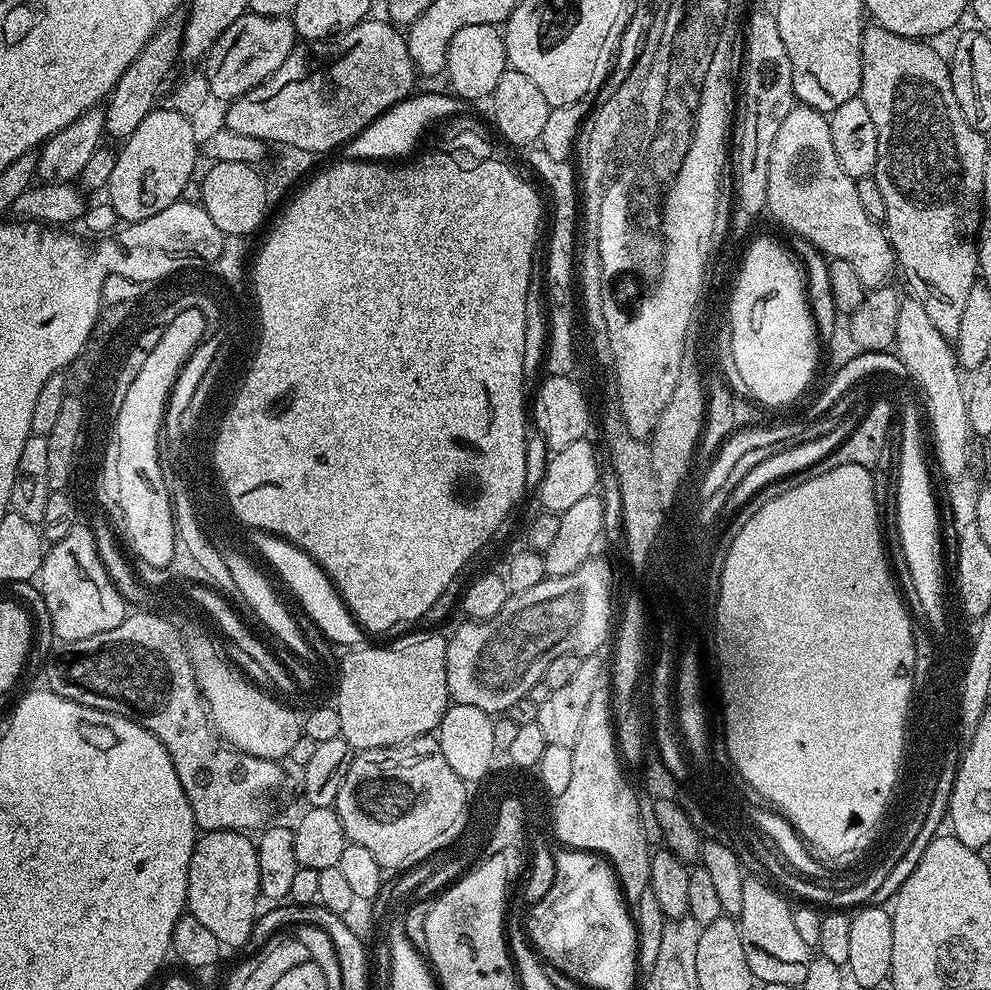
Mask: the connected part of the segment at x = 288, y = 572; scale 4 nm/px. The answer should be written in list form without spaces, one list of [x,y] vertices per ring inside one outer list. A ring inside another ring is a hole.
[[[260,536],[260,540],[253,542],[251,547],[256,552],[260,552],[276,570],[313,624],[330,641],[346,646],[345,648],[359,647],[365,641],[366,636],[363,629],[352,632],[352,628],[355,628],[357,623],[348,624],[348,620],[344,620],[344,611],[347,607],[341,600],[340,593],[334,593],[329,584],[324,584],[324,576],[320,576],[320,572],[316,572],[316,568],[312,568],[312,564],[308,564],[308,560],[304,560],[304,556],[296,556],[296,552],[292,552],[292,548],[284,548],[284,544],[276,544],[276,540],[264,540],[264,536]]]

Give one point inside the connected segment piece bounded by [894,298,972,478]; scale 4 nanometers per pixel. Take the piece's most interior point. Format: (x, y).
(930, 359)

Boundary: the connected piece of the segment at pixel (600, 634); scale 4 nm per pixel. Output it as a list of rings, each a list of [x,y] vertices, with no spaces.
[[[593,558],[588,560],[582,566],[578,566],[578,570],[574,570],[565,576],[548,576],[542,582],[538,582],[538,586],[530,586],[530,590],[522,590],[521,592],[513,592],[508,597],[506,606],[502,606],[502,610],[498,610],[498,614],[494,614],[494,618],[489,620],[468,620],[457,630],[453,636],[447,637],[448,649],[446,650],[446,686],[448,687],[449,697],[455,703],[462,706],[478,706],[478,710],[489,712],[492,714],[504,714],[510,706],[514,706],[514,702],[527,698],[530,689],[534,684],[544,679],[546,674],[546,666],[550,666],[550,662],[554,662],[554,658],[562,658],[562,654],[570,654],[571,656],[585,657],[591,652],[600,652],[603,644],[610,640],[610,633],[614,628],[614,614],[612,618],[612,568],[604,560]]]

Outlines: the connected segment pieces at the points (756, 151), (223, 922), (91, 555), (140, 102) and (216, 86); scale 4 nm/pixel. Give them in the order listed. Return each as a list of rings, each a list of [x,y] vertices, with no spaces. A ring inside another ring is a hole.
[[[775,11],[752,12],[746,16],[746,43],[742,48],[744,89],[738,92],[740,141],[734,144],[734,200],[748,216],[768,207],[766,186],[770,186],[770,149],[786,114],[794,107],[790,54],[778,34]]]
[[[205,832],[197,839],[192,857],[190,858],[190,870],[188,871],[188,903],[187,911],[218,942],[225,948],[244,948],[248,943],[252,933],[252,923],[257,918],[258,907],[256,903],[261,903],[260,879],[258,878],[258,854],[251,835],[243,832]]]
[[[91,527],[72,528],[70,534],[66,534],[66,538],[62,538],[45,551],[38,583],[40,583],[40,592],[44,595],[44,608],[48,611],[52,632],[57,636],[57,641],[65,644],[78,642],[82,638],[94,638],[94,634],[106,634],[106,630],[114,630],[114,626],[121,624],[125,616],[129,615],[129,605],[116,588],[116,583],[108,576],[102,558],[99,557]]]
[[[176,18],[169,19],[161,24],[159,30],[152,35],[142,46],[138,58],[126,66],[122,78],[112,88],[106,100],[104,108],[104,131],[109,137],[113,136],[116,142],[123,142],[128,139],[134,130],[138,130],[138,125],[146,114],[150,114],[152,109],[157,107],[160,96],[160,87],[164,84],[164,79],[172,72],[172,67],[180,60],[180,39],[184,37],[184,25]]]
[[[245,12],[238,18],[238,22],[222,30],[218,42],[214,42],[214,46],[202,61],[202,73],[209,83],[211,99],[216,102],[231,102],[254,90],[254,86],[270,78],[270,74],[274,74],[274,70],[278,70],[278,66],[286,62],[297,43],[296,27],[289,17]]]

